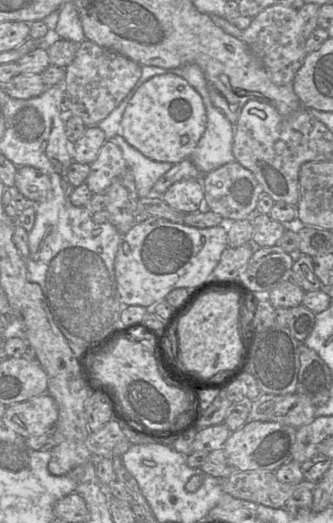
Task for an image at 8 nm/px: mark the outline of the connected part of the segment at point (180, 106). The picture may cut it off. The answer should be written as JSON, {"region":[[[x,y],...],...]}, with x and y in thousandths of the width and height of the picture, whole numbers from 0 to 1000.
{"region":[[[489,141],[432,157],[396,184],[366,220],[360,256],[441,302],[529,314],[568,302],[619,235],[619,208],[601,180],[553,149]]]}

